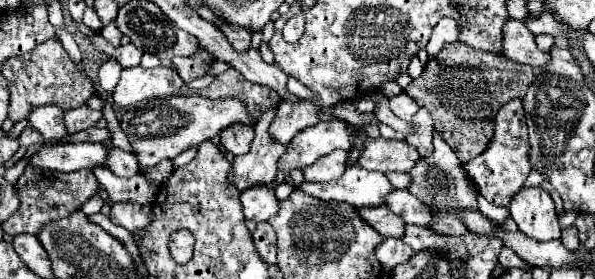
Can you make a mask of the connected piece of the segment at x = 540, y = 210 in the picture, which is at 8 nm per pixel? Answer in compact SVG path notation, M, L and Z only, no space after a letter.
M533 186L521 188L509 204L511 218L517 222L519 230L533 240L559 240L561 228L557 222L555 202L547 190Z

